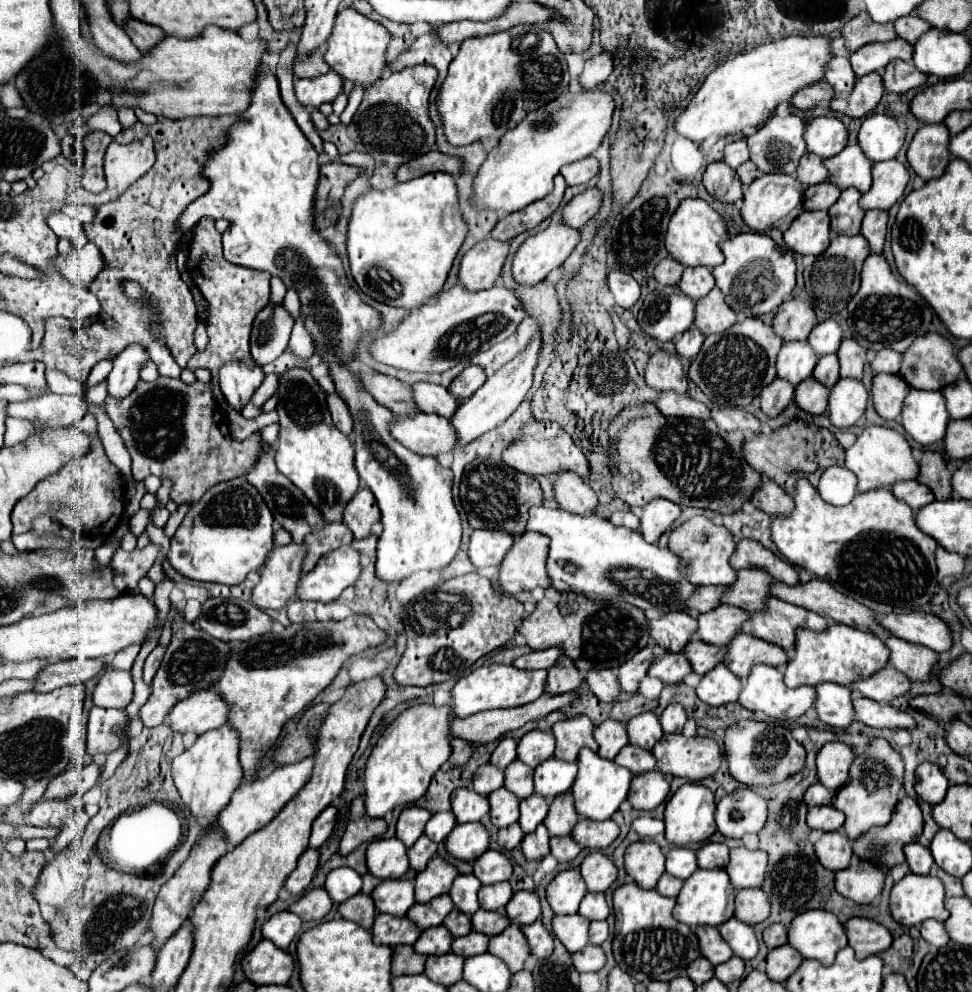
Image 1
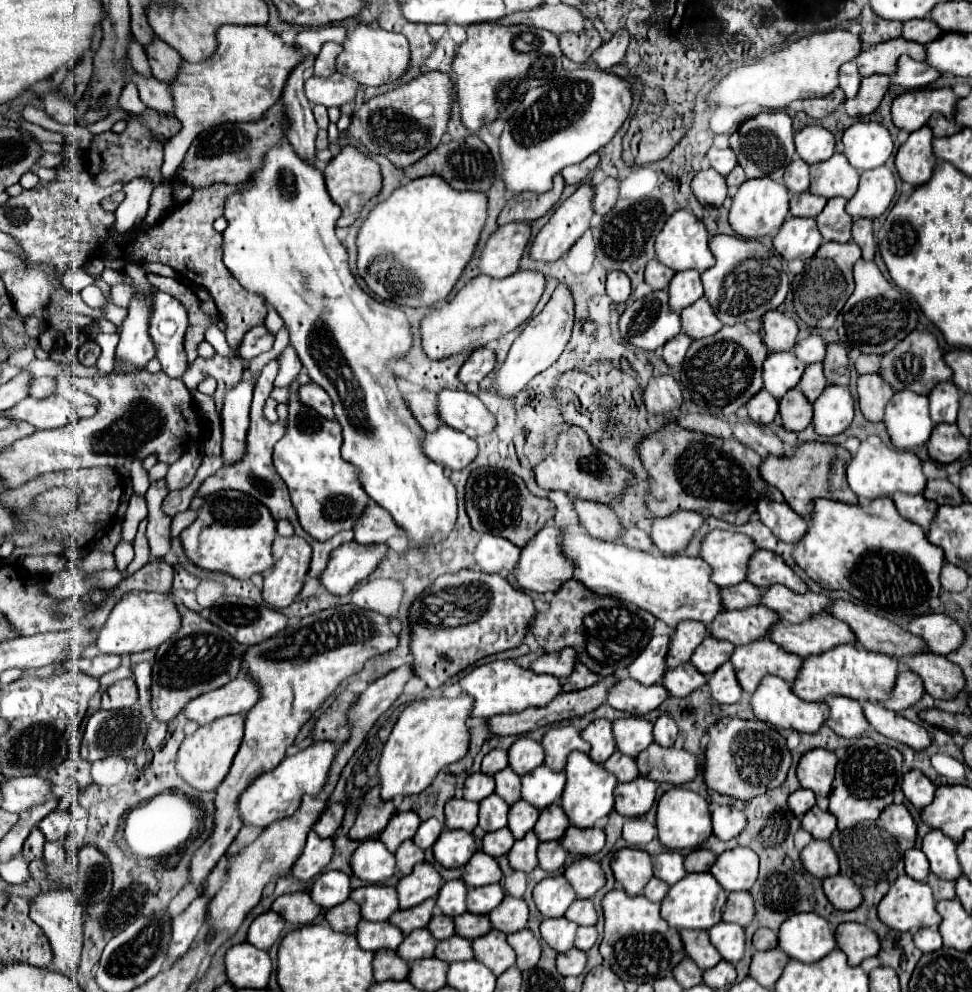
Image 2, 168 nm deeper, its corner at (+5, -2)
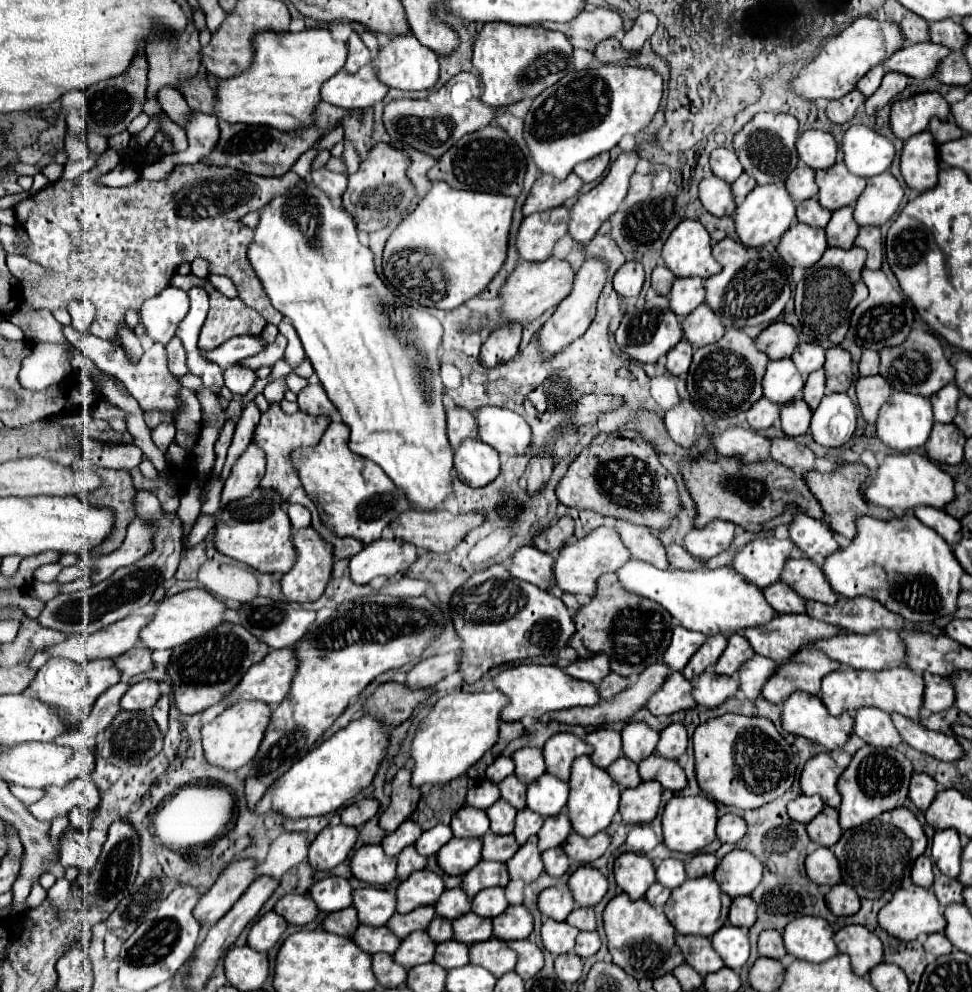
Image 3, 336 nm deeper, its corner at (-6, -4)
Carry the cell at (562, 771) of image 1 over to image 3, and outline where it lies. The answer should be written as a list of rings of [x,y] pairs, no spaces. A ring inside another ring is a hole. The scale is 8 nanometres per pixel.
[[[549,773],[527,785],[527,809],[541,813],[541,817],[557,815],[567,803],[569,785]]]

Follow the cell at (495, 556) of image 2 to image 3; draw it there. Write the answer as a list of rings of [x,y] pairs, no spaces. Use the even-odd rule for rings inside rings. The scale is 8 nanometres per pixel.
[[[521,547],[513,555],[513,567],[509,569],[513,577],[529,581],[545,591],[549,591],[553,581],[553,557],[535,547]]]

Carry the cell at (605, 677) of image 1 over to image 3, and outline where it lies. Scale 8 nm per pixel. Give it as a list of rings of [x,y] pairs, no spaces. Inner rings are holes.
[[[671,673],[663,687],[651,697],[647,709],[657,717],[671,715],[683,709],[693,709],[697,703],[695,697],[691,697],[691,689],[691,681],[687,681],[681,673]]]

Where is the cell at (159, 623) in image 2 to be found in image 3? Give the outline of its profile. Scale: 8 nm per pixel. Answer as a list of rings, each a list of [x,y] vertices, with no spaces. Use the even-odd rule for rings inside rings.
[[[189,589],[181,591],[173,597],[165,597],[157,611],[153,613],[151,623],[141,631],[141,643],[147,649],[173,649],[179,647],[195,637],[201,637],[203,633],[209,633],[211,629],[219,627],[225,621],[227,605],[207,593],[205,589]]]

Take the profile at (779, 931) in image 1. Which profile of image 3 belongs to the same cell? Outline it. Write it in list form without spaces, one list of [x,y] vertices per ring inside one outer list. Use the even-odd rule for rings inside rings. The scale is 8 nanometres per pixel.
[[[767,929],[767,931],[763,931],[763,933],[759,935],[757,947],[759,947],[759,955],[761,955],[761,957],[769,957],[769,959],[781,961],[781,959],[785,959],[785,955],[787,955],[787,951],[785,951],[785,947],[783,947],[781,933],[775,933],[773,929]]]

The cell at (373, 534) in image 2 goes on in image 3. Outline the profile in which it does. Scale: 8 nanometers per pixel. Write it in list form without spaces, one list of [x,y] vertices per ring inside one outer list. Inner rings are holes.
[[[437,509],[435,513],[419,513],[419,511],[407,511],[403,515],[399,515],[397,521],[393,521],[389,527],[393,529],[395,537],[409,541],[413,545],[419,545],[419,549],[427,549],[427,551],[435,551],[435,553],[447,553],[453,547],[459,545],[459,541],[463,541],[463,537],[473,531],[475,527],[479,527],[485,521],[483,513],[469,513],[469,515],[453,515],[445,509]]]

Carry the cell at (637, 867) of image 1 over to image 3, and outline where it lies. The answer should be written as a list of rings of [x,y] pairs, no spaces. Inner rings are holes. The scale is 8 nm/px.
[[[623,853],[617,857],[613,867],[615,883],[621,887],[631,901],[641,899],[651,883],[655,883],[655,867],[653,863],[639,853]]]

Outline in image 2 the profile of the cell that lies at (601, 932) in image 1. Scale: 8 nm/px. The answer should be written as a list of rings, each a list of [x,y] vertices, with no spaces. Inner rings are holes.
[[[578,927],[574,947],[576,949],[582,949],[582,951],[588,951],[596,943],[596,937],[598,937],[596,927]]]

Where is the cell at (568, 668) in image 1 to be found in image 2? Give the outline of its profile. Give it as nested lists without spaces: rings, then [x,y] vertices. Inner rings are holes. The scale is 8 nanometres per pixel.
[[[576,663],[572,675],[568,675],[562,681],[562,691],[580,691],[580,689],[586,689],[586,687],[594,685],[596,681],[598,681],[598,675],[588,671],[582,663]]]

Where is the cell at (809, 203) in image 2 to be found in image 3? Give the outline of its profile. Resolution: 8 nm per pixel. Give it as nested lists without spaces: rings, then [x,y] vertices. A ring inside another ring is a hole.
[[[815,197],[797,205],[797,221],[805,223],[805,225],[825,227],[829,223],[829,219],[831,219],[831,211],[823,209]]]

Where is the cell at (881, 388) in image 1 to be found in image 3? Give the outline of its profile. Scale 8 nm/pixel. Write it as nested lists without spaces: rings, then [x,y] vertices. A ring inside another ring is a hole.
[[[873,375],[873,377],[859,377],[855,383],[855,391],[863,419],[867,423],[875,423],[879,407],[887,403],[891,395],[891,387],[881,375]]]

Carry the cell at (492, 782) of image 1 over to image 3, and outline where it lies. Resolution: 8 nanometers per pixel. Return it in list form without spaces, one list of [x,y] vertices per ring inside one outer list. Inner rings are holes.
[[[481,781],[477,785],[473,785],[467,793],[465,803],[471,807],[479,807],[479,809],[487,809],[491,807],[495,801],[499,801],[499,789],[495,783],[491,781]]]

